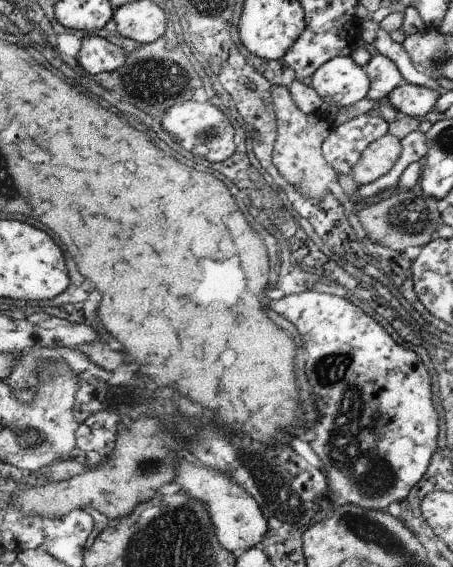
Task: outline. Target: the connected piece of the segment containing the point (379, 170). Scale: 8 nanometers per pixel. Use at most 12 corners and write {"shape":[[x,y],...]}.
{"shape":[[387,134],[371,142],[359,160],[359,185],[387,174],[402,141]]}

